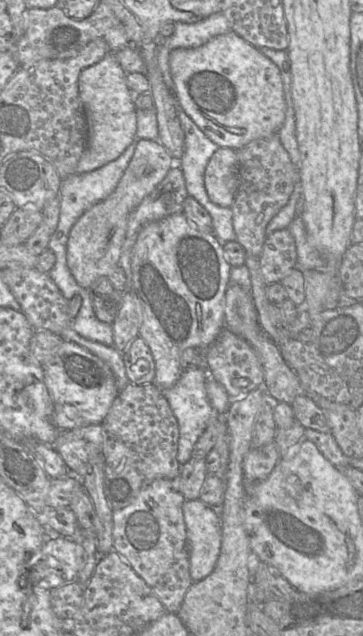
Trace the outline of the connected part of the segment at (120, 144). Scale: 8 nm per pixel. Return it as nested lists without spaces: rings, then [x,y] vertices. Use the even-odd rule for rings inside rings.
[[[115,53],[84,69],[79,76],[79,95],[87,123],[87,144],[76,167],[76,174],[94,171],[116,160],[137,139],[137,114],[133,93],[126,82],[127,73],[120,66]]]

